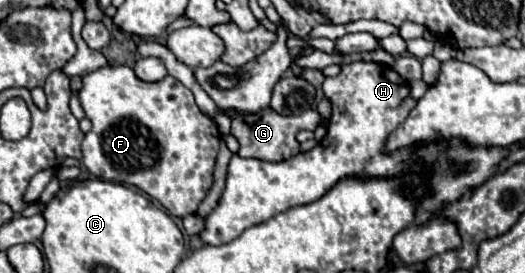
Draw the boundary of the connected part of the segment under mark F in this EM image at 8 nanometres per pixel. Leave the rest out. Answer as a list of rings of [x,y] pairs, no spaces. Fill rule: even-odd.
[[[119,65],[119,67],[101,67],[89,75],[83,77],[83,89],[79,91],[79,101],[81,101],[81,107],[87,115],[87,119],[91,121],[91,131],[85,135],[83,139],[83,165],[89,169],[91,175],[95,175],[97,179],[109,179],[109,181],[115,181],[115,183],[125,183],[125,185],[135,185],[137,189],[145,191],[149,197],[157,199],[171,215],[175,217],[185,217],[185,215],[191,215],[197,211],[199,203],[205,199],[211,183],[213,183],[213,167],[215,167],[215,159],[217,159],[217,153],[219,153],[219,145],[221,145],[221,133],[215,125],[215,121],[211,117],[207,117],[205,113],[201,113],[201,109],[197,107],[195,99],[193,99],[193,93],[181,83],[177,81],[175,77],[167,75],[163,81],[157,81],[157,83],[147,83],[147,81],[141,81],[135,71],[131,67],[125,67],[125,65]]]

